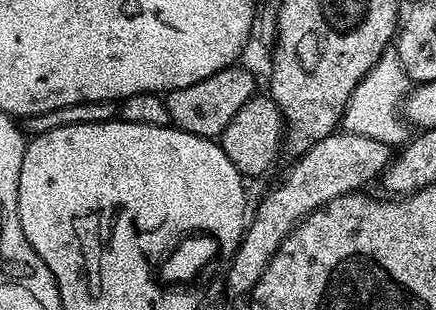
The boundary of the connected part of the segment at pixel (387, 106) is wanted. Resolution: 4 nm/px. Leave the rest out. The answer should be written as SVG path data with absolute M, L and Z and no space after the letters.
M387 49L380 61L376 61L376 65L372 65L370 72L362 78L360 85L356 85L346 111L342 114L341 126L360 137L372 137L372 141L391 145L405 144L408 139L408 124L401 109L411 87L412 81L400 65L397 50Z

